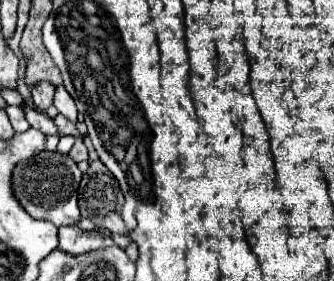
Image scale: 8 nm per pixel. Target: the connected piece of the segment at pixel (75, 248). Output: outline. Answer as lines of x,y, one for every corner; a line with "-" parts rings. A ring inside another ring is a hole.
63,226
59,228
59,250
69,254
85,254
91,250
99,250
103,246
109,246
111,240
97,234
97,232
85,232
77,226

